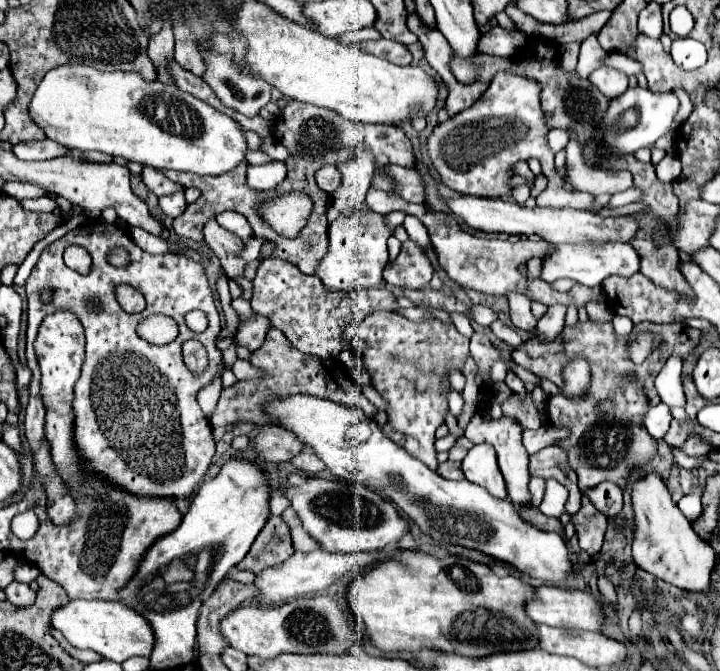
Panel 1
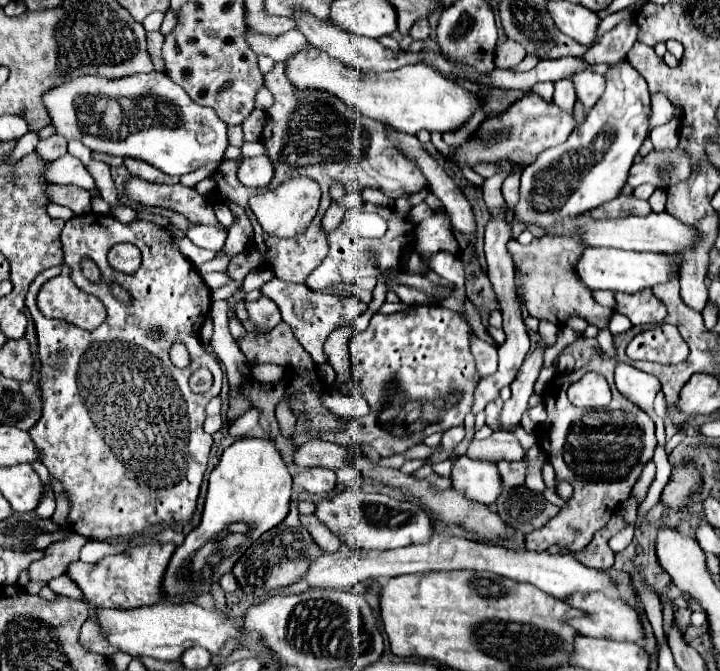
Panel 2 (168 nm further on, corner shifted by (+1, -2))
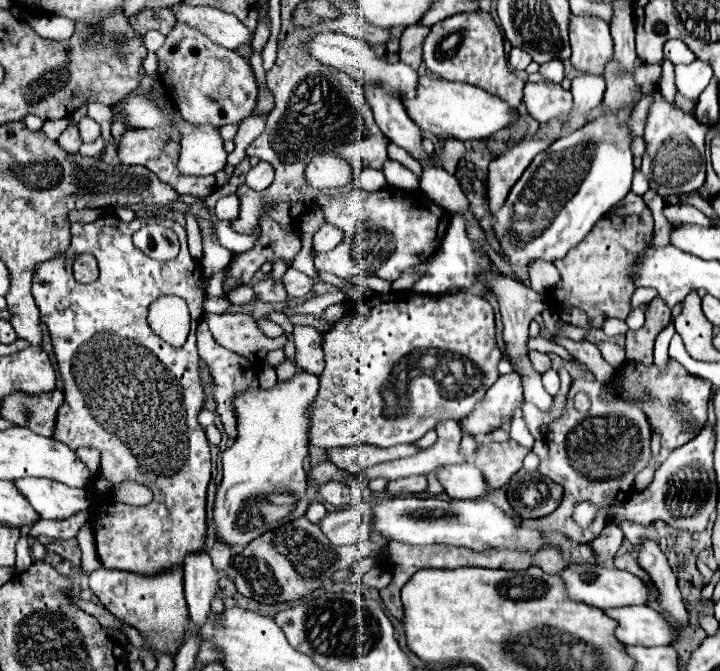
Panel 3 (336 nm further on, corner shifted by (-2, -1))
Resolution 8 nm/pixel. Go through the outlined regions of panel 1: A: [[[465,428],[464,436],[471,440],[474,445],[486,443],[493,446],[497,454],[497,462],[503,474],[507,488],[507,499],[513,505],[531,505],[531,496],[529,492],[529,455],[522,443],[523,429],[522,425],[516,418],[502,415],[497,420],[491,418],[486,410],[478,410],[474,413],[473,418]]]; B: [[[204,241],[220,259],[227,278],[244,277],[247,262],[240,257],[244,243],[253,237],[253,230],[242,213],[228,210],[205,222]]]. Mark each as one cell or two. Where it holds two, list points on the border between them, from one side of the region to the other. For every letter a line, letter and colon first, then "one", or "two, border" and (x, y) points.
A: one
B: two, border (215, 218), (223, 228), (233, 232), (244, 242)

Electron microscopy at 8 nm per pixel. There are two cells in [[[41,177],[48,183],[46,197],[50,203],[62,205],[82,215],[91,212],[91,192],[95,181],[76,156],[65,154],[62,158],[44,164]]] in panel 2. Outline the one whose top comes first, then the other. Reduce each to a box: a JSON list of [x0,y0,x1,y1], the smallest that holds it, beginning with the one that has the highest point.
[[41,154,96,193],[46,183,92,215]]

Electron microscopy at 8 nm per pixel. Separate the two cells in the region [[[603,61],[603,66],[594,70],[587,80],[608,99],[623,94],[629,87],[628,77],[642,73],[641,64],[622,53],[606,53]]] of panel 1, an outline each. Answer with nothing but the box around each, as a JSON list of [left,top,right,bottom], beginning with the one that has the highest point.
[[603,52,642,76],[587,66,629,99]]

